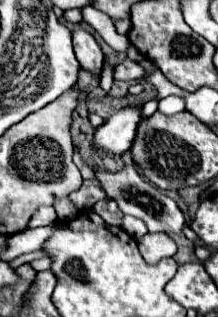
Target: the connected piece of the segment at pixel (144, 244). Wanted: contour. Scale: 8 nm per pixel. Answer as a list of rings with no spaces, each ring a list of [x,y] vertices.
[[[164,232],[144,234],[138,240],[138,246],[148,264],[158,264],[162,258],[174,256],[174,240],[170,240],[170,236]]]

